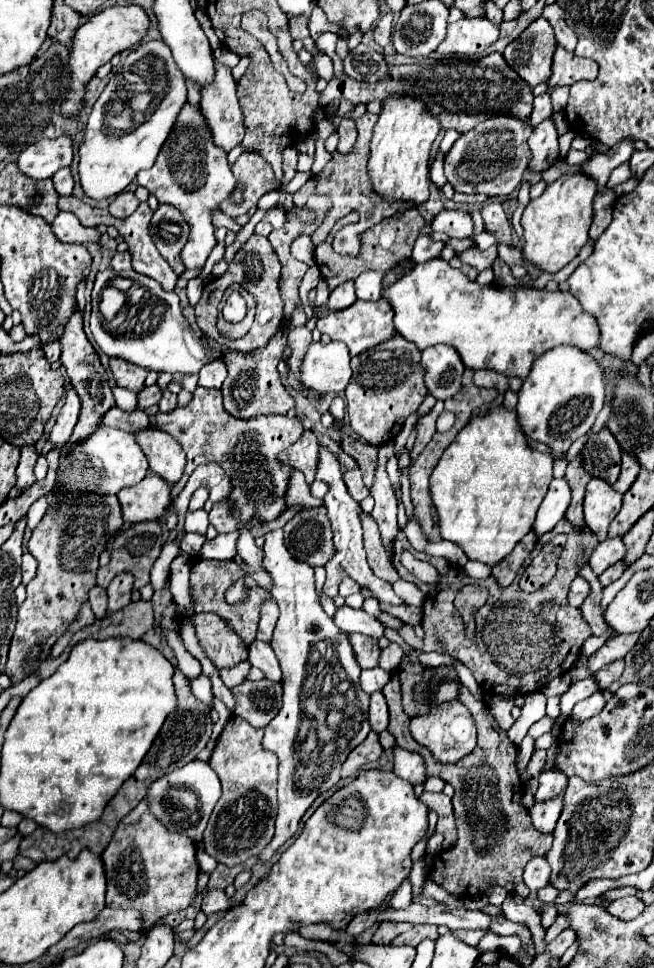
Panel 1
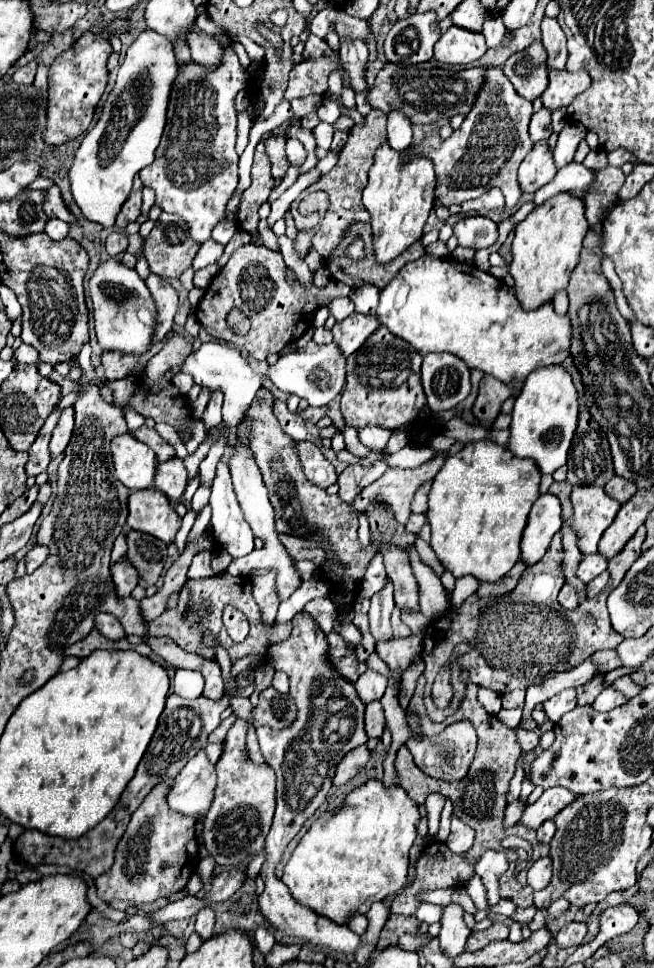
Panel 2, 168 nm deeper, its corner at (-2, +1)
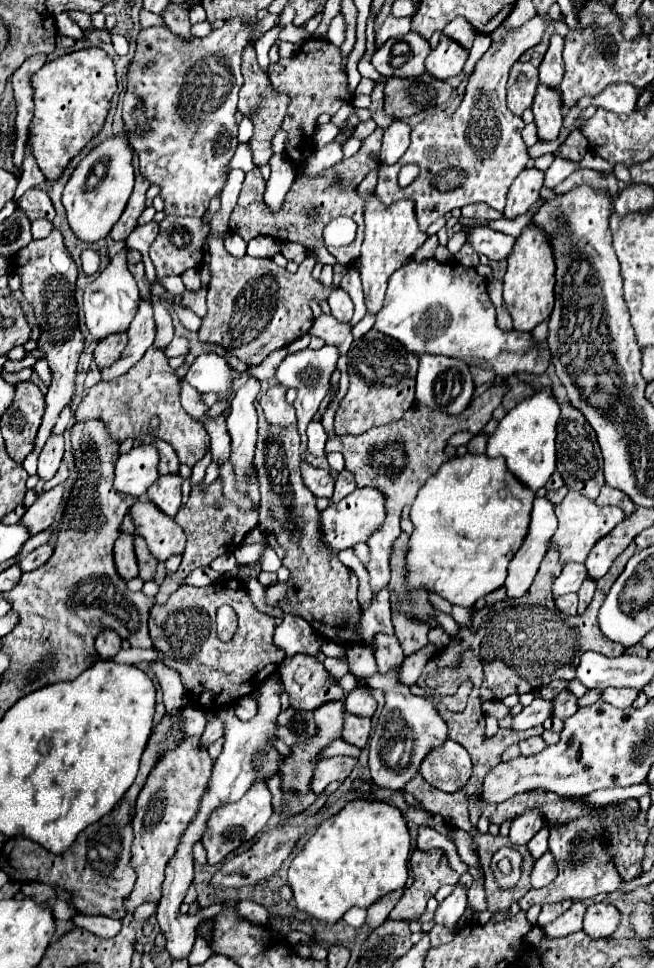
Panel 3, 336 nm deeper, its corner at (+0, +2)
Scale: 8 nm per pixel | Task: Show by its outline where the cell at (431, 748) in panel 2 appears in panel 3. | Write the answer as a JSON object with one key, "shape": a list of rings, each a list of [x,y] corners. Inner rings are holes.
{"shape":[[[445,740],[423,758],[419,772],[431,786],[443,792],[455,792],[471,776],[471,758],[459,742]]]}

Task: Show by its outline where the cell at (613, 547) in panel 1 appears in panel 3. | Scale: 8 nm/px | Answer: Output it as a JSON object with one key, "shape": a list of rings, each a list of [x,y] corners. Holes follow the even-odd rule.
{"shape":[[[577,562],[565,564],[561,576],[553,584],[553,596],[577,592],[585,580],[587,580],[587,570],[583,564],[577,564]]]}

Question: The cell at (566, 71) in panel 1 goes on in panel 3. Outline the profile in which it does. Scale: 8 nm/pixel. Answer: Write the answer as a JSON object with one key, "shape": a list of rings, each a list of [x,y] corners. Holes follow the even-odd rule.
{"shape":[[[539,84],[537,86],[537,96],[533,102],[533,114],[535,114],[535,124],[537,124],[537,134],[539,140],[555,140],[561,130],[563,122],[563,106],[561,106],[561,90],[559,88],[549,88]]]}

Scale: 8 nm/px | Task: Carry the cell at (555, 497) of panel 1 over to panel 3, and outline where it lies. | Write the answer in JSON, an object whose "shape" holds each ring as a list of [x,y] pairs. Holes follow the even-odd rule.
{"shape":[[[535,498],[529,532],[509,564],[509,576],[505,580],[507,596],[519,598],[521,594],[525,594],[525,590],[529,590],[555,530],[557,530],[555,506],[547,498]]]}

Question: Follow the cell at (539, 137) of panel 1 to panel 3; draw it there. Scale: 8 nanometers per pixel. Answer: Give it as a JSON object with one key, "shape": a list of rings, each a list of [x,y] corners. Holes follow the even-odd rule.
{"shape":[[[525,168],[513,182],[513,186],[509,188],[509,198],[507,198],[507,206],[505,206],[505,216],[507,218],[515,218],[523,212],[527,212],[537,200],[539,200],[539,190],[543,188],[543,170],[533,168]]]}

